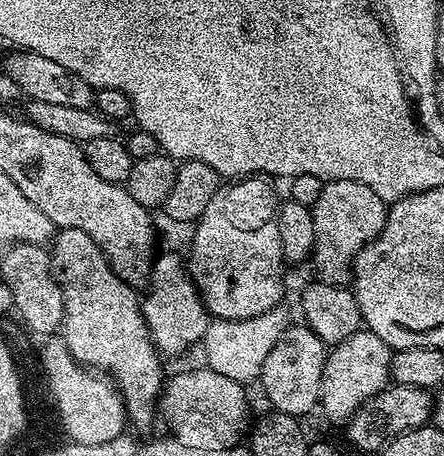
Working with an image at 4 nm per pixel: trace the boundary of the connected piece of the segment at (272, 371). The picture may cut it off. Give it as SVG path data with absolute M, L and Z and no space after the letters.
M306 325L286 327L279 341L275 341L275 349L267 353L267 361L263 361L259 386L265 390L265 395L269 398L268 406L274 411L282 411L298 417L305 417L312 407L314 410L321 398L326 354L326 343L311 328Z

